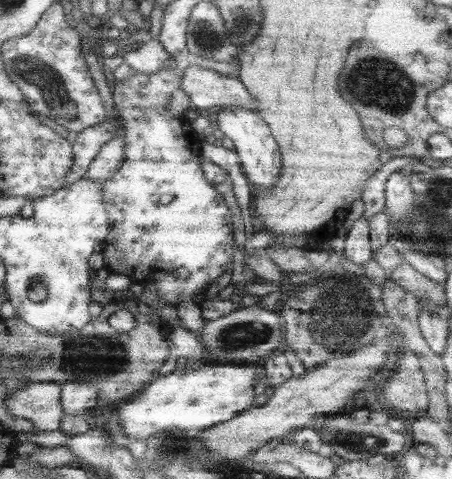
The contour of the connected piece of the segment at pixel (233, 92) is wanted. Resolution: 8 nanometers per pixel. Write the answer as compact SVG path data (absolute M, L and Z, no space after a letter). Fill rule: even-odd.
M196 64L188 66L182 74L180 89L190 98L191 107L202 113L215 105L256 111L251 107L252 95L239 78L220 75Z

